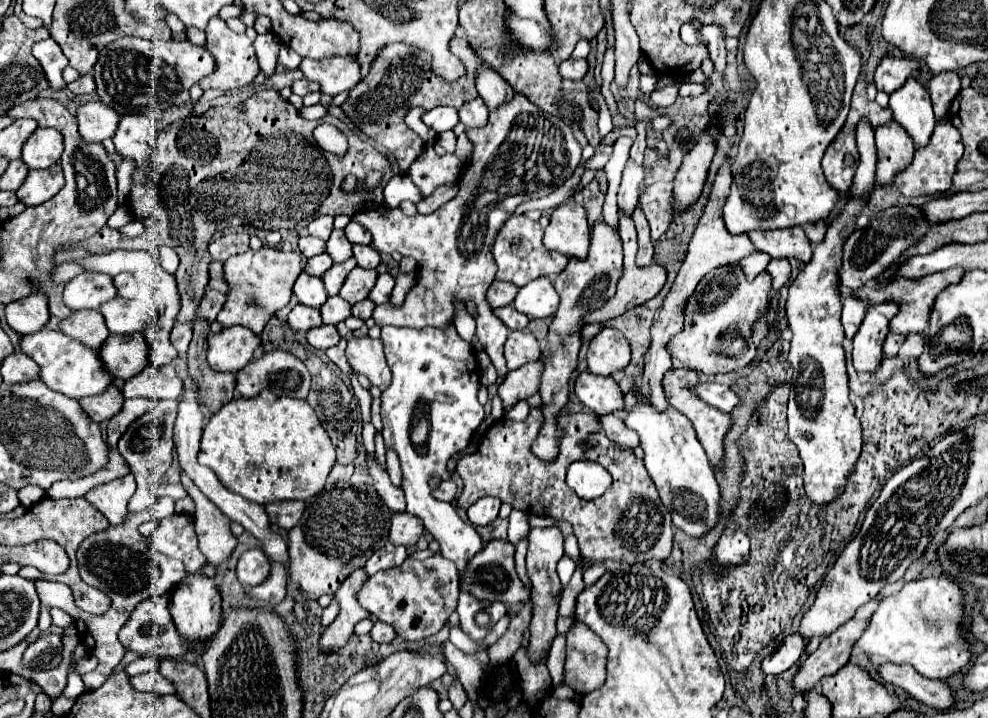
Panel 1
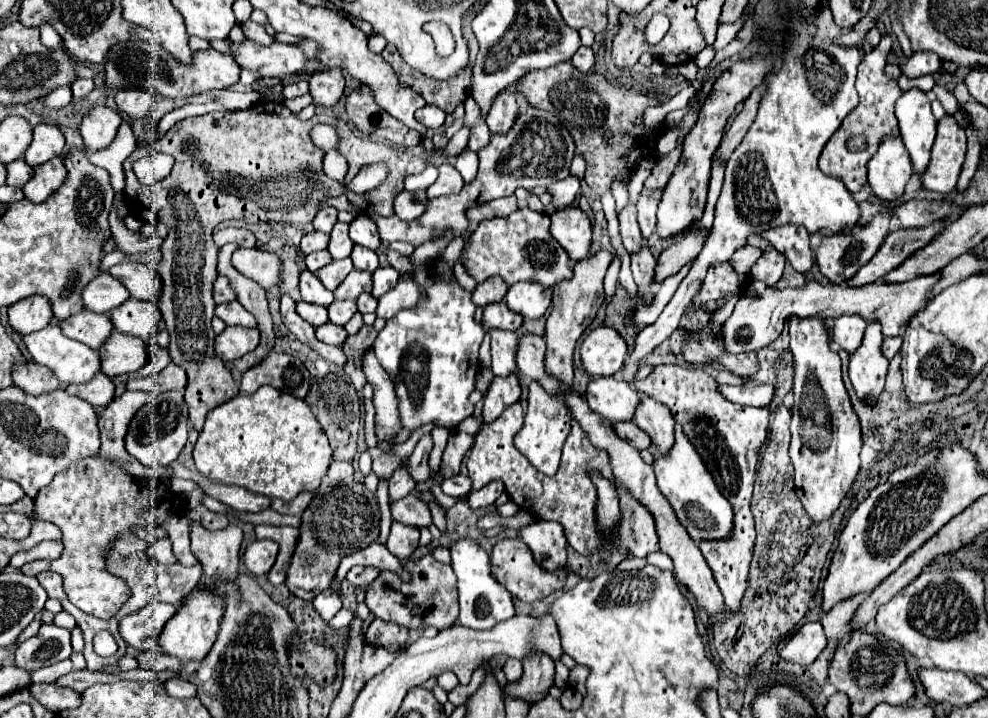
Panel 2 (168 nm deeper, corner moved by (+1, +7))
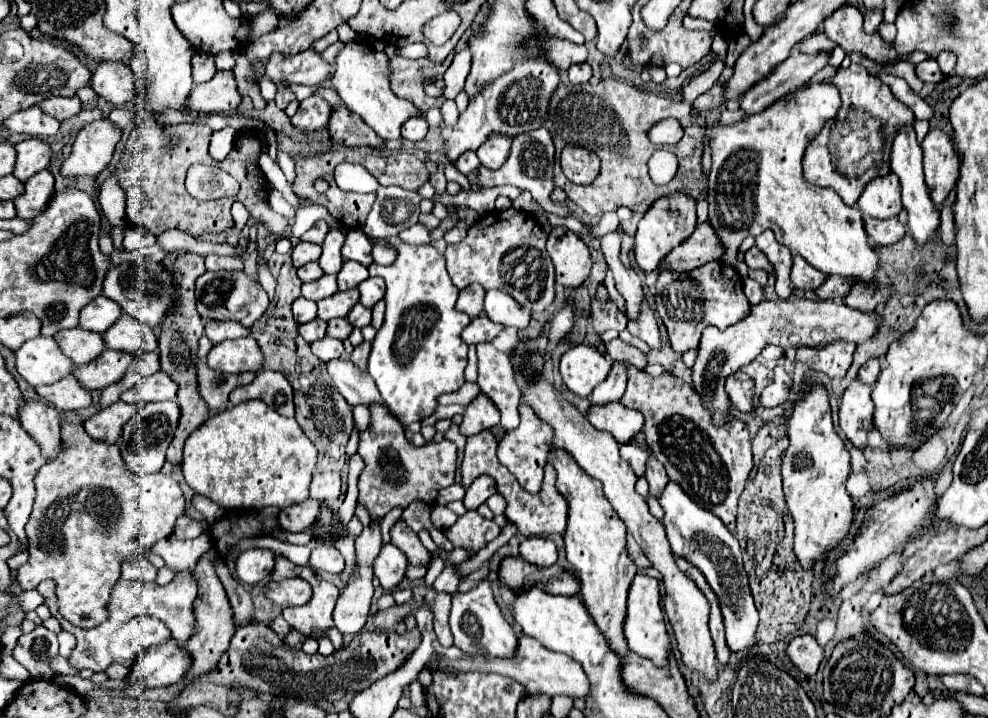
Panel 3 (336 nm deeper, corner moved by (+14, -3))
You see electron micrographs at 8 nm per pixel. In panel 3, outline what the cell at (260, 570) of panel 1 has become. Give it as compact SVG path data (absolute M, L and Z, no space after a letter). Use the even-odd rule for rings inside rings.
M260 547L246 549L236 559L236 575L242 583L256 585L258 581L262 581L264 577L268 577L272 573L274 559L276 559L276 555L270 549L260 549Z

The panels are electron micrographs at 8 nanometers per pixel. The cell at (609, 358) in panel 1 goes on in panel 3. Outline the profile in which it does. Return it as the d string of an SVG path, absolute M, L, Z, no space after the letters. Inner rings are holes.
M590 345L570 347L560 359L562 379L566 387L578 397L588 397L592 389L608 377L610 369L612 361Z

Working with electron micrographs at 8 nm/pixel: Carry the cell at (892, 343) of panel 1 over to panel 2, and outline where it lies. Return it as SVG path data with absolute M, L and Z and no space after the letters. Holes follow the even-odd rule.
M885 337L881 351L883 351L883 355L887 359L893 359L893 355L901 349L901 345L903 345L903 339L901 337Z

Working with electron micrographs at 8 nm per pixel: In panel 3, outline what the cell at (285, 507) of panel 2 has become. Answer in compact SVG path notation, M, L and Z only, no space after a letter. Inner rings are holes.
M306 499L294 507L288 507L286 511L280 511L278 521L286 531L292 531L292 533L308 531L310 527L314 527L314 519L318 519L320 505L322 503L316 499Z

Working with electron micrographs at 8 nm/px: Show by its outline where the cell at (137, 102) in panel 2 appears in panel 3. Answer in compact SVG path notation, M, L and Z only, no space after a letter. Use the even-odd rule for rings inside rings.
M98 63L92 73L92 89L114 105L124 105L134 97L132 71L126 63Z

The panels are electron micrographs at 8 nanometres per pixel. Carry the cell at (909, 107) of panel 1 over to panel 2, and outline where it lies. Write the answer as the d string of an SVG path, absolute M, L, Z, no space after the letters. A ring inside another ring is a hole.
M921 89L903 91L895 103L895 115L901 129L901 139L913 161L913 169L915 173L923 173L929 163L929 151L937 127L931 113L931 101Z

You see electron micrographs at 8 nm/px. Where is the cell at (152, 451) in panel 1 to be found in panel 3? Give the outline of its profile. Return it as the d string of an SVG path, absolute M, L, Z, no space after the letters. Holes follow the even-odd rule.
M160 401L160 403L146 403L142 409L136 411L136 415L124 425L122 439L120 439L120 451L122 459L126 461L126 467L132 473L158 473L164 465L166 449L174 437L174 431L178 427L180 407L176 401Z

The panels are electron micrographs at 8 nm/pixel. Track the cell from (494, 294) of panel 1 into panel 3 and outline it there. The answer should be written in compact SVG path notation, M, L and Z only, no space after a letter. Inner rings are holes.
M472 283L470 287L466 287L466 289L460 291L456 309L462 311L462 313L466 313L468 317L478 317L482 313L484 295L486 295L486 291L478 283Z

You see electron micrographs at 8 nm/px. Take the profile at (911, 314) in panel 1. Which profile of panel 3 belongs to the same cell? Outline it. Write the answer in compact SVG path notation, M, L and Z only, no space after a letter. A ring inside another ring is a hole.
M792 297L788 301L762 301L752 307L750 315L724 331L718 327L706 327L702 333L700 349L698 349L698 359L692 367L692 387L702 395L704 407L712 415L712 423L718 427L726 419L730 419L730 399L724 391L724 381L728 375L738 371L742 365L748 365L754 361L760 351L766 347L766 343L780 345L784 349L798 349L802 345L806 347L815 347L812 341L812 329L822 329L826 333L824 343L834 343L834 341L852 341L852 343L862 343L870 339L876 329L878 329L878 315L874 313L862 313L858 309L850 309L844 303L838 301L810 301L804 297Z

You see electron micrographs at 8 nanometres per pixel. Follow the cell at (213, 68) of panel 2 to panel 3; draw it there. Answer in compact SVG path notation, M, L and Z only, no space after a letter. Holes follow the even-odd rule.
M218 71L210 81L194 85L186 101L186 111L194 109L206 113L220 113L220 111L232 111L240 103L242 95L238 93L232 71Z

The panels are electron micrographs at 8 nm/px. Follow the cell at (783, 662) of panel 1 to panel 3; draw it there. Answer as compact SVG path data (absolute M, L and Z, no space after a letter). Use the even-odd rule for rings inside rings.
M800 635L790 641L788 657L802 673L816 675L822 659L824 659L824 649L816 643L816 639L812 635Z

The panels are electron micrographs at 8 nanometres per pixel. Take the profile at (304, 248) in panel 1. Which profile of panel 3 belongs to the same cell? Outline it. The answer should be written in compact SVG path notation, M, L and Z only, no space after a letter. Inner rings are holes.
M300 241L300 243L292 249L292 263L294 263L294 267L298 269L298 267L310 263L310 261L318 261L318 259L320 259L320 251L322 251L320 245Z

